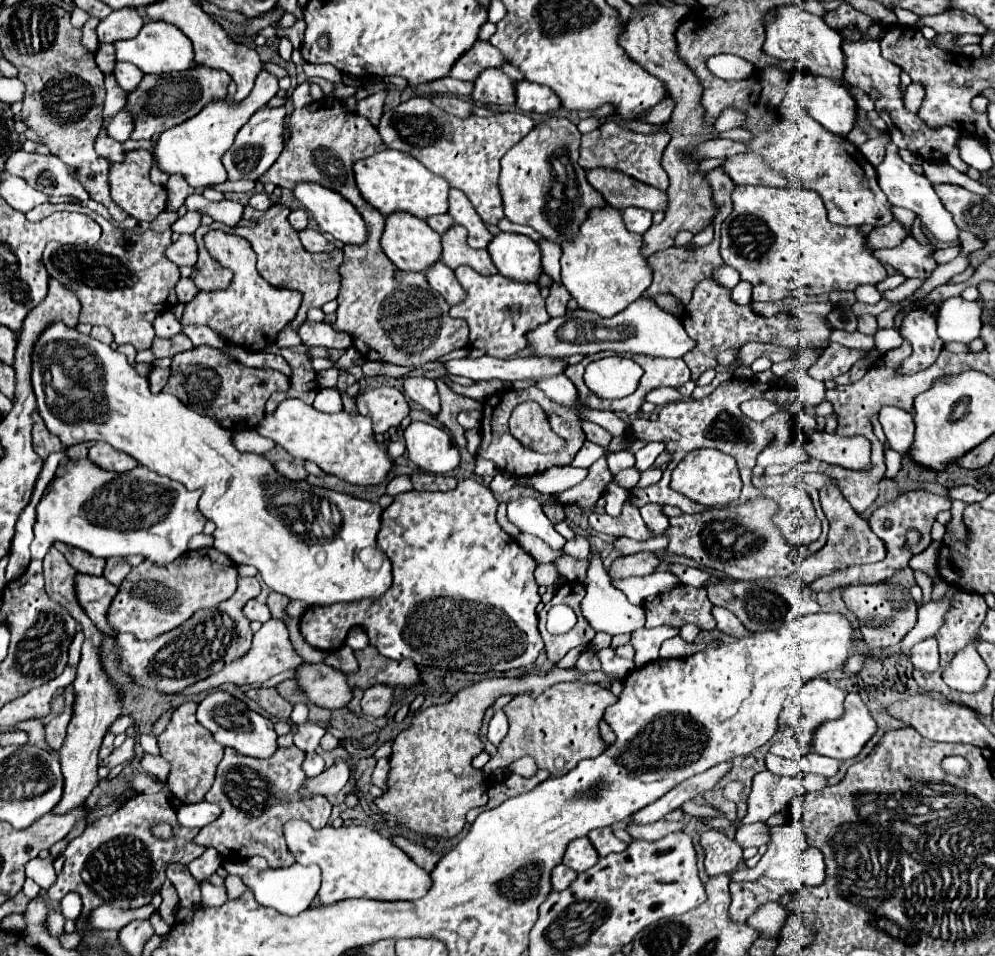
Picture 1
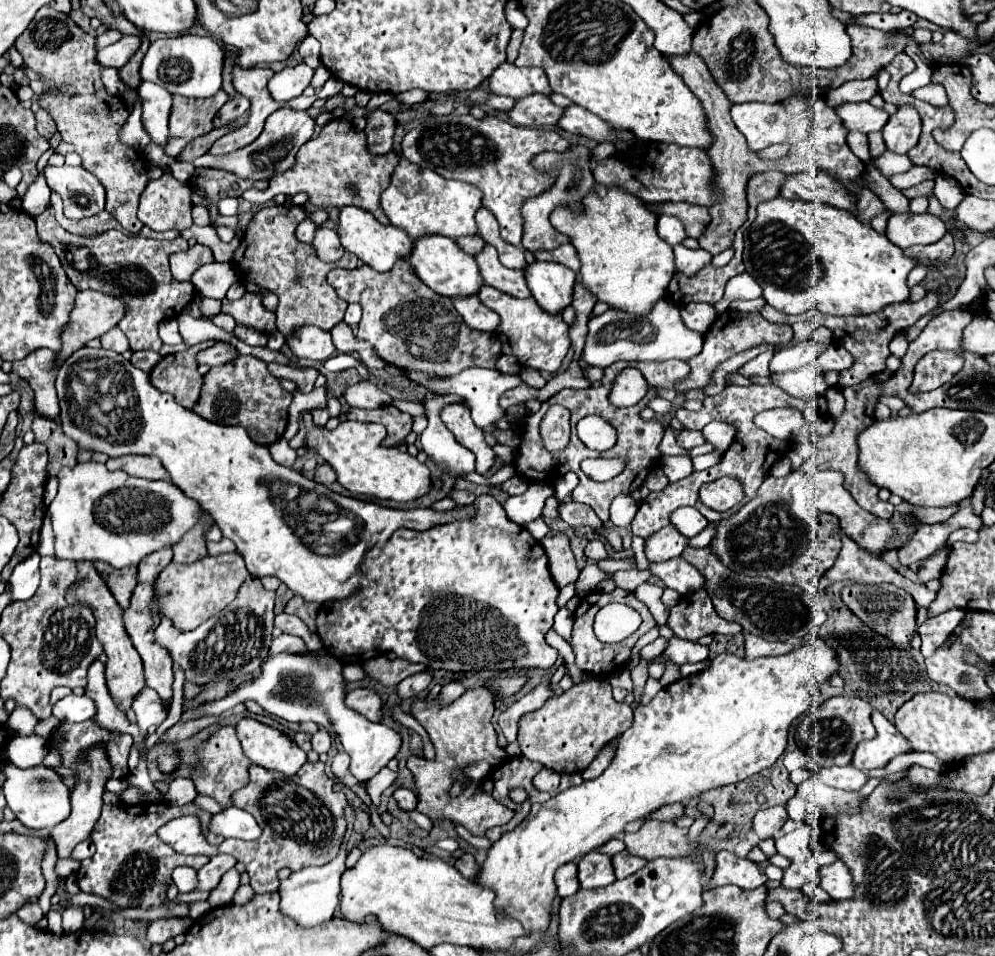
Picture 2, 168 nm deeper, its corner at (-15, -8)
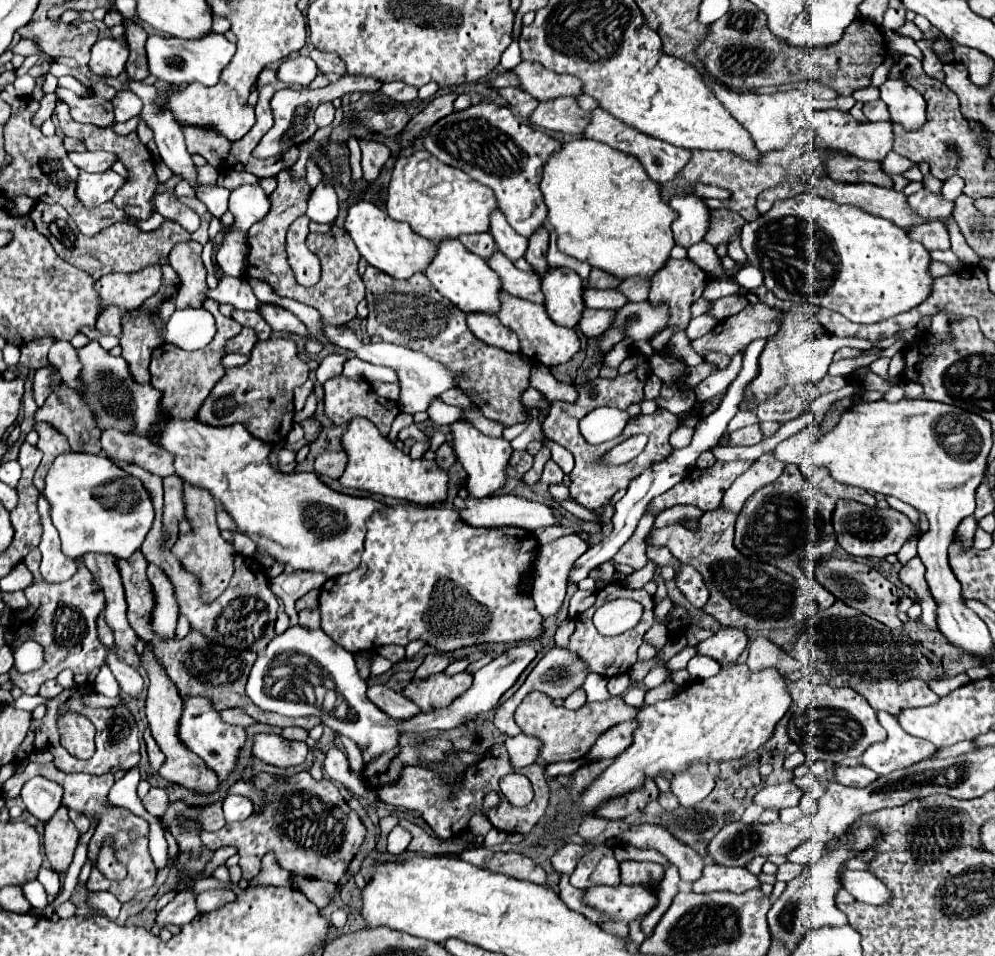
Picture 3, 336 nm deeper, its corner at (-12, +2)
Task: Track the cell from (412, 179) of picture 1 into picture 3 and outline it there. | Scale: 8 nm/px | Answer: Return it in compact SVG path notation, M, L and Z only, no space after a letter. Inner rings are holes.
M416 151L410 157L398 157L388 183L388 215L396 221L408 223L412 231L434 243L444 237L456 239L462 233L488 231L488 215L496 207L494 191L490 187L480 185L460 169L440 163L428 155L428 151Z

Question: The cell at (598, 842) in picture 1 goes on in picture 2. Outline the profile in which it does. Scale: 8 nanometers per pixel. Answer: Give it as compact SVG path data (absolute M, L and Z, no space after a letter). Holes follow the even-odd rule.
M621 851L613 857L613 867L615 867L615 877L617 879L623 879L623 877L629 877L631 873L637 873L639 869L643 869L643 863L647 863L645 859L641 857L633 857L631 853L627 851Z

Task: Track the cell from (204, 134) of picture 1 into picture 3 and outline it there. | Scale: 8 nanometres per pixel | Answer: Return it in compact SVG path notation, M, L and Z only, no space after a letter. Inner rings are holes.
M294 57L294 59L284 59L282 65L276 71L278 81L292 85L292 83L300 83L300 85L308 85L318 73L316 63L310 57Z

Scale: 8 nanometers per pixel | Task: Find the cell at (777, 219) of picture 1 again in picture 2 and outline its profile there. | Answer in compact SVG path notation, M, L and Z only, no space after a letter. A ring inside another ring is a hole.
M777 197L757 207L757 219L745 231L743 263L747 273L763 287L763 299L777 311L801 315L817 309L825 315L871 315L893 303L909 301L907 275L917 265L917 259L903 255L885 235L877 233L869 223L857 221L849 211L821 205L817 201L789 201Z

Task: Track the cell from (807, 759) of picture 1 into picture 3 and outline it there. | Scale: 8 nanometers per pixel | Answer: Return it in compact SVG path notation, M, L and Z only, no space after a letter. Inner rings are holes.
M834 765L832 775L838 783L848 785L848 787L866 787L868 783L872 783L878 775L874 771L870 771L868 767L860 765L860 767L844 767L844 765Z

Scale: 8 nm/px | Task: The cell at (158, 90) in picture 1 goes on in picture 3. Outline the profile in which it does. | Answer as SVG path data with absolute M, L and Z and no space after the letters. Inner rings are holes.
M192 125L180 127L186 139L188 153L200 153L210 165L220 167L220 163L230 151L230 141L212 127L192 127Z

